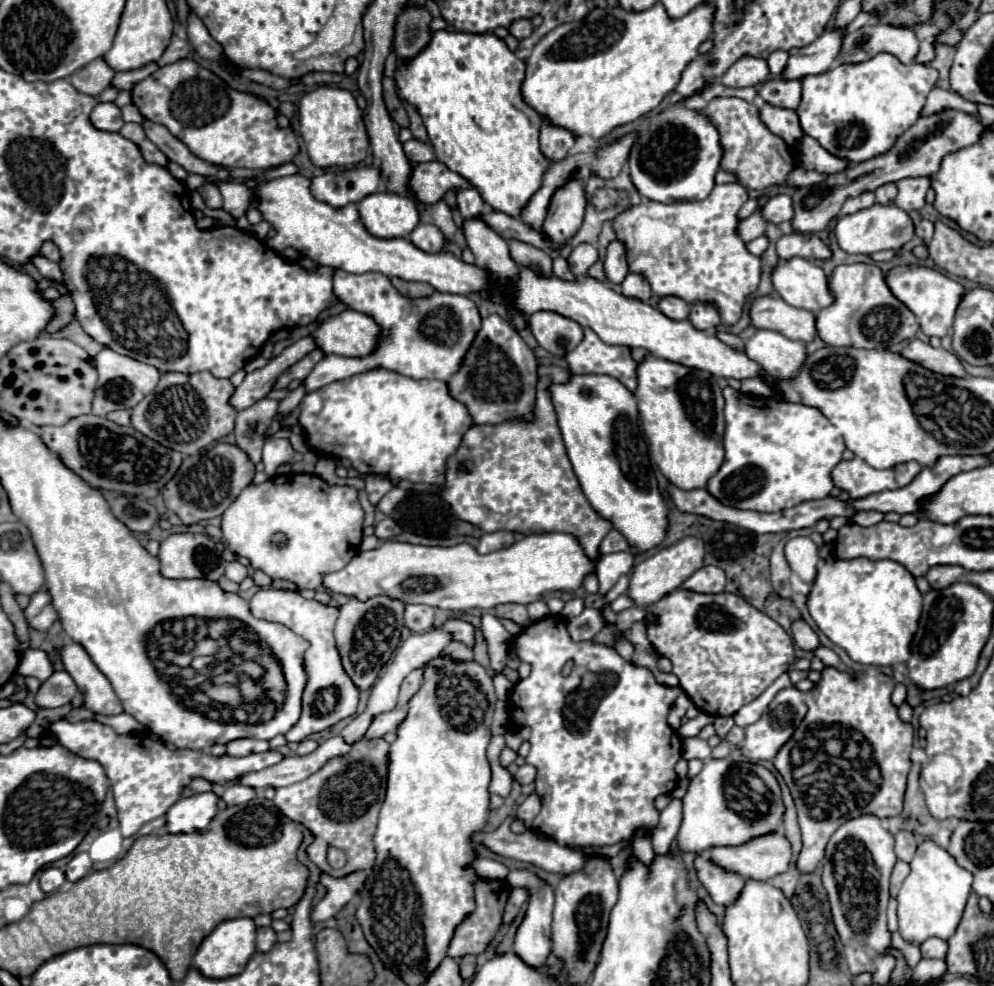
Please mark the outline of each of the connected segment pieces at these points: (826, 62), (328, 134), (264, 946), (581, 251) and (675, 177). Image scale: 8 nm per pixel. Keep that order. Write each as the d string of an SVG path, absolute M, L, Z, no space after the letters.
M843 30L823 32L815 42L799 48L797 54L789 56L781 76L785 80L801 80L811 74L827 72L835 60L835 54L839 54L841 40L843 40Z
M319 86L301 98L297 114L299 114L299 134L303 138L311 162L317 168L353 166L367 156L369 138L361 118L361 110L351 92L333 86Z
M259 928L257 930L257 950L259 952L269 952L275 942L277 942L277 936L275 936L273 928Z
M579 244L571 250L569 258L567 258L567 264L569 264L569 270L575 274L575 276L581 276L589 270L589 266L597 260L597 248L591 246L591 244Z
M675 104L653 116L639 130L639 140L629 156L631 180L643 198L655 202L703 200L715 186L715 172L719 170L721 156L723 148L719 144L719 134L711 122L707 122L697 110Z

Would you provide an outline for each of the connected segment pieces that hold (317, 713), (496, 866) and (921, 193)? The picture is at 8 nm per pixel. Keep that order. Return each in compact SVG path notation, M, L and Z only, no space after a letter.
M261 588L251 598L249 604L253 616L269 622L279 622L309 642L309 648L303 654L303 668L307 672L307 684L303 690L303 712L299 722L285 734L285 738L289 742L301 742L307 736L323 732L341 722L343 718L353 716L359 702L359 688L343 670L341 656L333 638L339 608L321 604L317 600L307 600L297 590L275 590L275 588Z
M479 858L475 860L475 872L483 878L483 880L505 880L507 876L507 866L497 862L497 860L489 860L489 858Z
M905 178L903 182L897 182L897 196L893 200L895 206L903 208L905 212L919 210L925 206L925 194L929 190L929 178Z

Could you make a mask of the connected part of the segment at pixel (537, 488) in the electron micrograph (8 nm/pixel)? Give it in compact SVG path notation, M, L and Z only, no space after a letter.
M539 366L539 382L537 382L537 404L535 404L535 420L521 422L509 420L497 426L473 426L465 438L461 448L449 458L447 466L447 482L441 492L441 498L453 508L457 518L479 526L483 532L511 530L521 534L541 534L541 532L569 532L579 538L585 554L589 558L597 558L601 538L613 528L609 520L599 516L589 500L585 498L579 480L573 472L573 466L567 458L563 438L557 426L555 410L551 406L551 396L547 394L547 386L551 382L567 382L569 374L559 366Z

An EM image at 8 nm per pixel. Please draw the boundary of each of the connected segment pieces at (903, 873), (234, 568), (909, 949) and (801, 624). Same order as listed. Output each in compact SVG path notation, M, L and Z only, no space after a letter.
M897 862L895 864L895 868L893 868L893 874L891 874L891 896L895 896L895 892L899 890L899 886L901 886L901 882L907 878L907 874L909 874L909 864L907 862Z
M233 560L233 562L227 564L225 574L227 574L227 578L231 578L231 580L235 580L235 582L243 582L245 576L247 576L247 566L243 566L241 562Z
M893 932L891 937L892 946L903 953L908 965L913 969L922 959L919 946L910 944L909 942L903 940L899 932Z
M793 620L791 624L791 636L795 644L803 650L815 650L819 646L819 638L813 632L813 628L805 620Z

